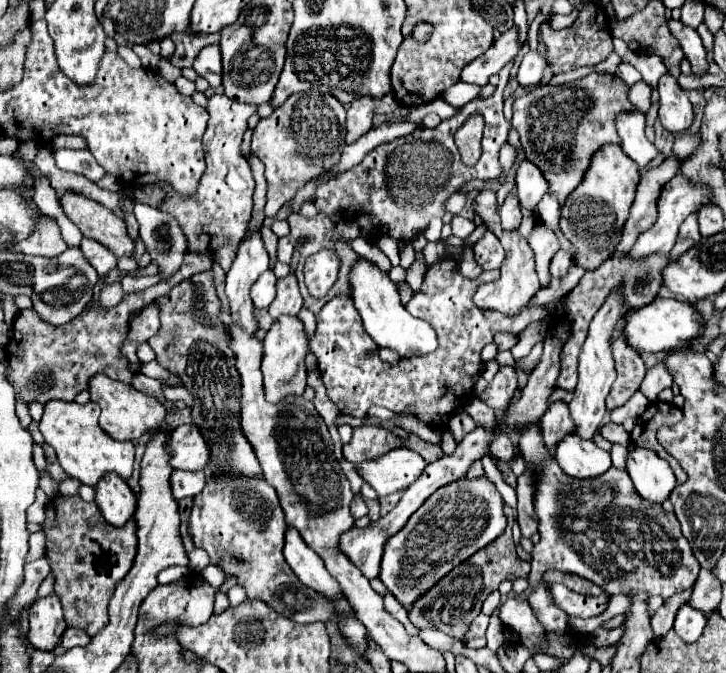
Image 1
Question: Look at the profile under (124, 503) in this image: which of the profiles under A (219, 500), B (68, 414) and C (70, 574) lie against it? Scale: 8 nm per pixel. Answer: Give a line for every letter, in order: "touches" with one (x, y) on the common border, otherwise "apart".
A: apart
B: touches (111, 471)
C: touches (106, 520)

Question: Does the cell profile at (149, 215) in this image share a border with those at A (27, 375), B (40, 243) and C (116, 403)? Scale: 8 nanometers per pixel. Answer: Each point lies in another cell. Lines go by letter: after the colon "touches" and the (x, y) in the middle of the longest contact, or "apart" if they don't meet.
A: touches (179, 269)
B: apart
C: apart

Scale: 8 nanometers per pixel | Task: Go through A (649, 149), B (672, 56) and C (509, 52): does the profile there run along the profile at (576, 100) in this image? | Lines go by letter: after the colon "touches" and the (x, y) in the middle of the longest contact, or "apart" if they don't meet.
A: touches (614, 123)
B: apart
C: apart

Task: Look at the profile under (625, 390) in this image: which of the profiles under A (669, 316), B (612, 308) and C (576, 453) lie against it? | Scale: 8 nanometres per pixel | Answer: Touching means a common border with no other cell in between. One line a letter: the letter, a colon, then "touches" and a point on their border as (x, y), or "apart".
A: touches (628, 344)
B: touches (612, 383)
C: apart

